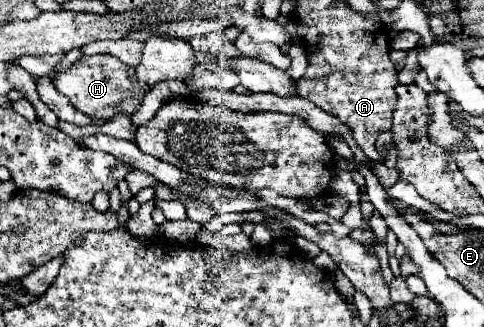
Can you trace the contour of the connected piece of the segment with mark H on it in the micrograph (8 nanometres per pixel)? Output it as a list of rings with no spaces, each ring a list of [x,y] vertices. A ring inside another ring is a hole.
[[[96,54],[96,56],[84,56],[80,60],[76,60],[70,70],[60,72],[56,76],[52,76],[52,84],[58,92],[62,92],[70,104],[84,112],[86,116],[92,118],[102,118],[108,120],[112,118],[112,114],[120,112],[120,108],[124,108],[124,112],[134,114],[138,104],[142,102],[142,94],[148,88],[134,88],[132,76],[130,76],[130,68],[124,66],[116,56],[110,54]]]

